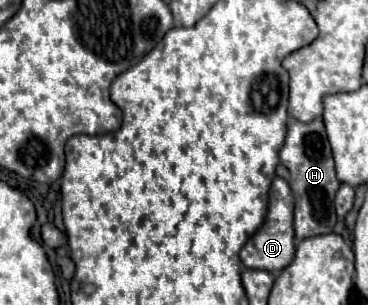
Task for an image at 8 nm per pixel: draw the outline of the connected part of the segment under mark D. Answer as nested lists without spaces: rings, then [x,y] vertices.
[[[275,176],[269,192],[269,212],[263,222],[263,226],[247,240],[247,244],[241,248],[241,262],[245,268],[259,268],[267,272],[279,272],[283,270],[295,256],[295,232],[293,232],[293,194],[289,184]]]

